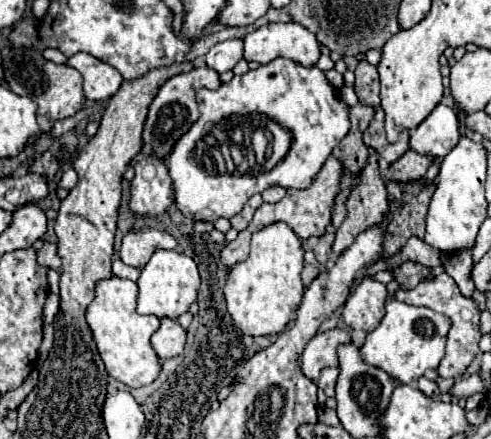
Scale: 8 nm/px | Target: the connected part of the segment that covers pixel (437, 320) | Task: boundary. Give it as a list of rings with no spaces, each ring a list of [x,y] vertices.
[[[397,299],[387,301],[387,313],[379,325],[367,333],[365,345],[361,347],[361,357],[367,365],[379,367],[401,383],[411,383],[425,375],[429,369],[437,369],[445,355],[445,339],[451,323],[445,315],[435,313],[427,307],[413,307]]]

